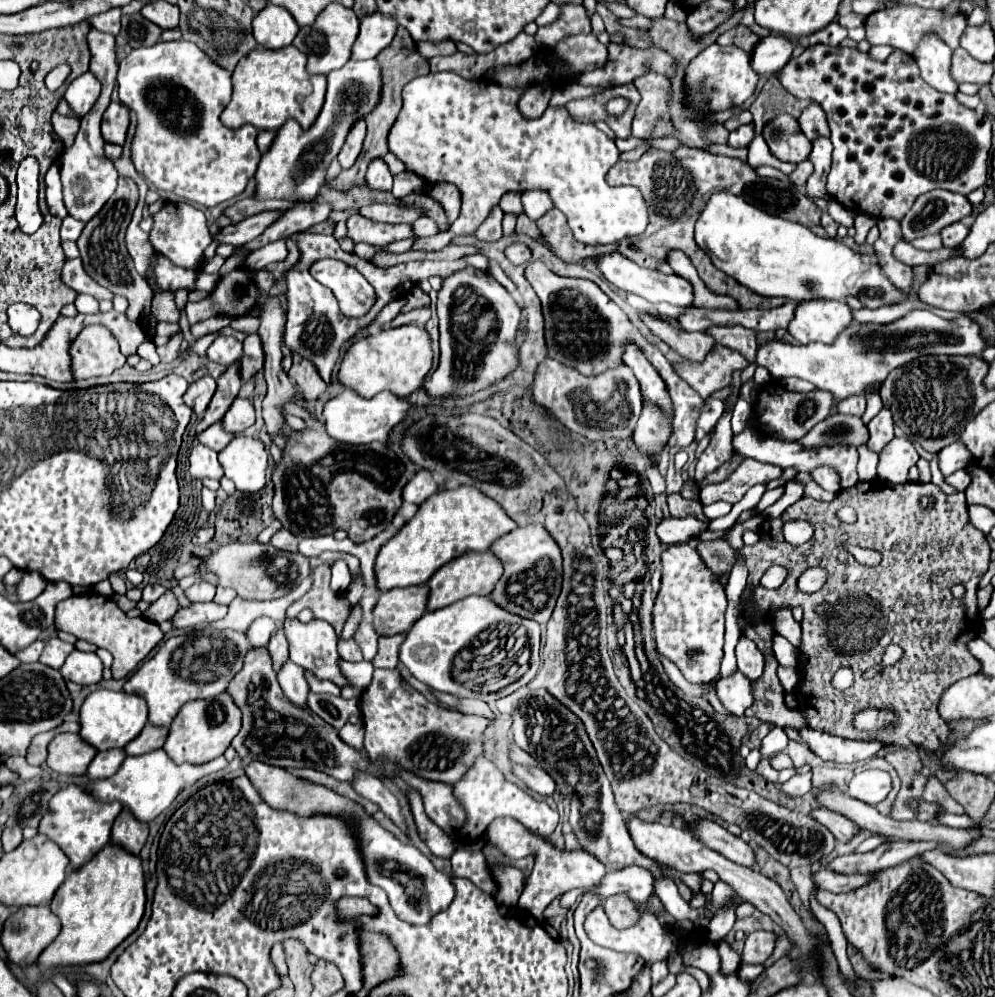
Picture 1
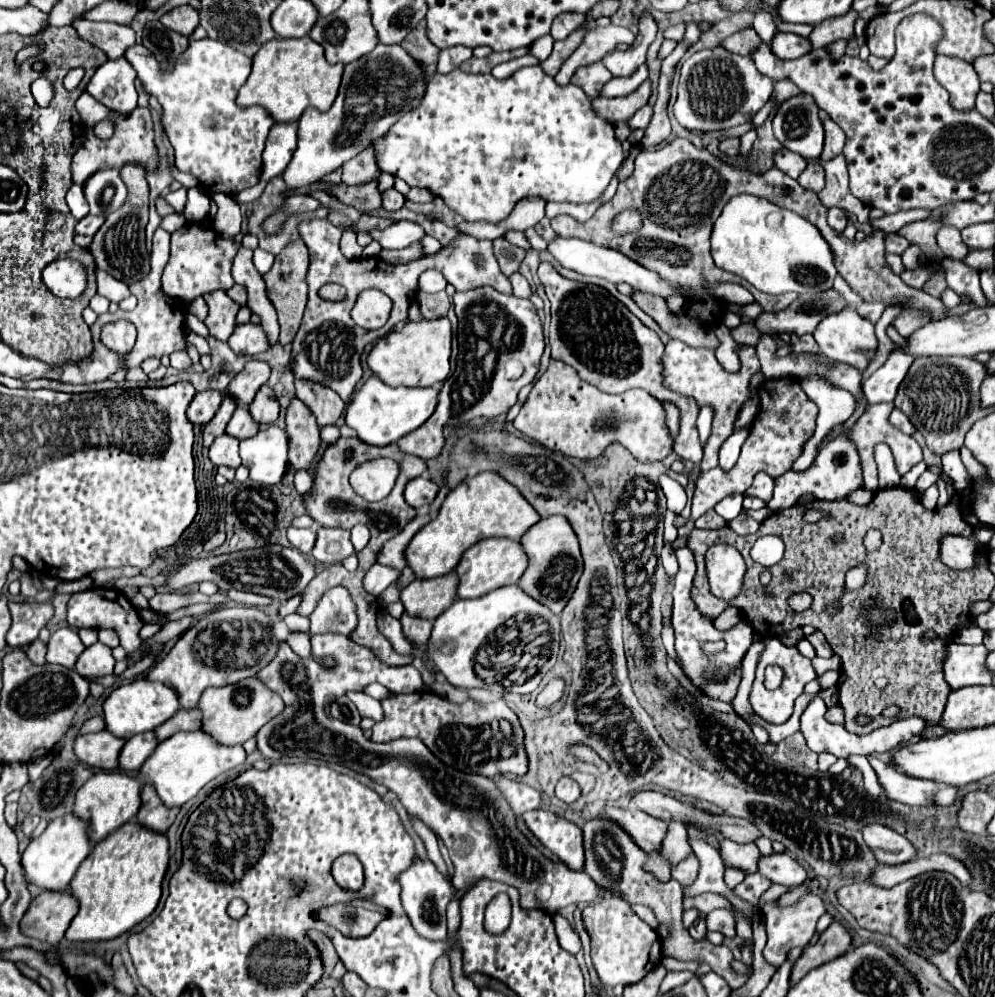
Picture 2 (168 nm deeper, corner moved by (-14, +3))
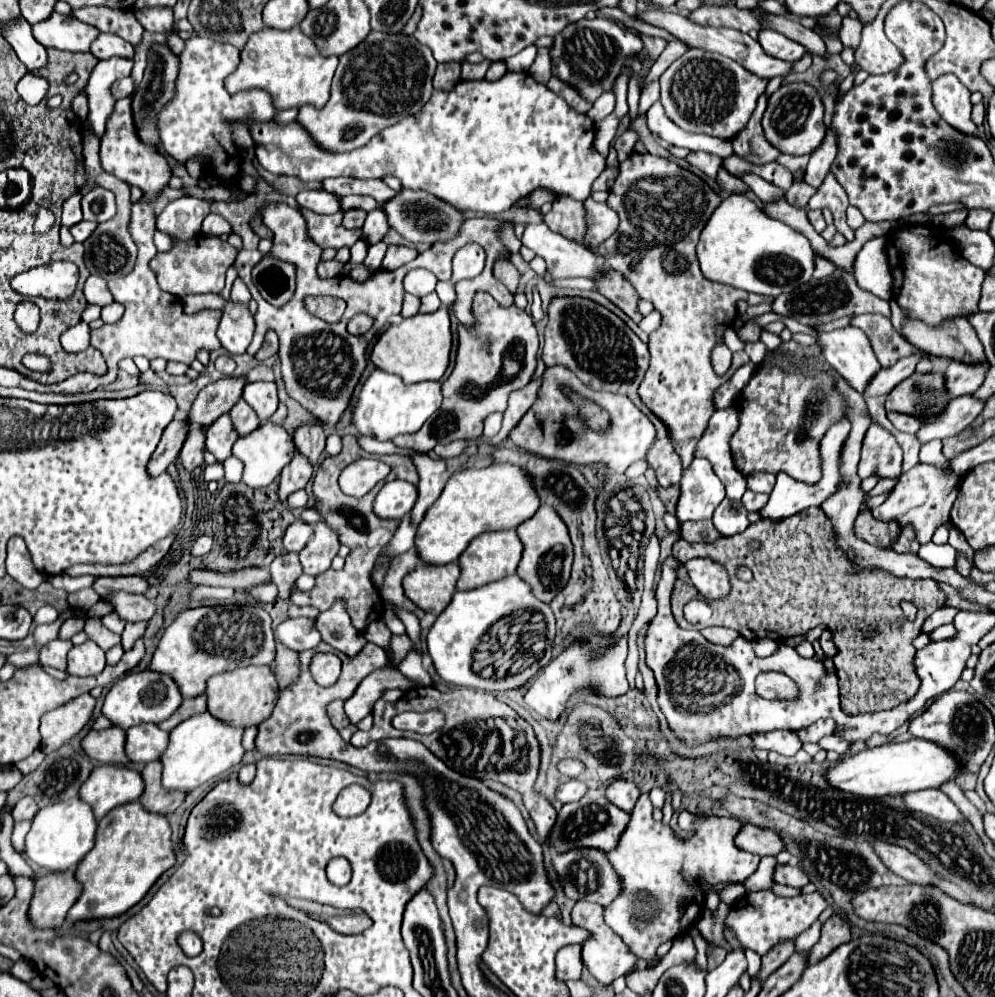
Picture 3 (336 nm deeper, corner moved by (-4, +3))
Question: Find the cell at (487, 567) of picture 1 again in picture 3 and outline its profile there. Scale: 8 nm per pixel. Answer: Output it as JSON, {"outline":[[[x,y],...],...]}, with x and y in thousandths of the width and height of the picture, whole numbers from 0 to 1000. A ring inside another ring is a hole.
{"outline":[[[519,531],[487,534],[479,538],[461,559],[463,579],[459,583],[459,591],[471,593],[471,591],[485,589],[493,583],[502,583],[510,577],[516,577],[524,563],[524,553],[526,553],[526,545],[520,539]]]}

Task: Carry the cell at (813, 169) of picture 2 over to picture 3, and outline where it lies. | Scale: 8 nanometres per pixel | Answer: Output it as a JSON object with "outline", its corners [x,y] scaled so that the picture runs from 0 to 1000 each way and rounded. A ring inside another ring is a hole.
{"outline":[[[799,182],[799,184],[795,186],[795,190],[789,194],[789,200],[791,200],[797,208],[805,208],[805,210],[809,210],[809,208],[811,208],[811,202],[815,200],[817,194],[819,194],[817,188],[809,186],[807,182]]]}

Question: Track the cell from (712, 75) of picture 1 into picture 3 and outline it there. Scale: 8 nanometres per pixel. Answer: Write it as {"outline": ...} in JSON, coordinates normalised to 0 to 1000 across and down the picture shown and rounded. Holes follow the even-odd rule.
{"outline":[[[692,49],[664,75],[664,103],[670,117],[684,129],[733,141],[751,125],[761,97],[769,87],[771,79],[753,73],[741,61],[713,51]]]}

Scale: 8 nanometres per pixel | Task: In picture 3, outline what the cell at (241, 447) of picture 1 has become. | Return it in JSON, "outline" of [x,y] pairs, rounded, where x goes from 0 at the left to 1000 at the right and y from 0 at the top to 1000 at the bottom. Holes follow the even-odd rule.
{"outline":[[[264,424],[262,428],[258,428],[258,432],[244,436],[236,442],[234,446],[234,456],[240,458],[246,464],[246,472],[244,472],[244,482],[250,488],[268,488],[270,484],[274,484],[286,466],[292,464],[294,456],[296,456],[296,444],[294,444],[294,436],[288,434],[282,426],[278,424]]]}

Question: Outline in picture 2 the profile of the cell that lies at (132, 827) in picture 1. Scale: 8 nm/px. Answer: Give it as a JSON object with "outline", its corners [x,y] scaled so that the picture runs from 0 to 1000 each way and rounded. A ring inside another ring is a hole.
{"outline":[[[144,789],[142,793],[142,811],[136,819],[138,825],[150,829],[156,836],[166,836],[176,821],[176,811],[164,809],[162,801],[156,797],[154,789]]]}

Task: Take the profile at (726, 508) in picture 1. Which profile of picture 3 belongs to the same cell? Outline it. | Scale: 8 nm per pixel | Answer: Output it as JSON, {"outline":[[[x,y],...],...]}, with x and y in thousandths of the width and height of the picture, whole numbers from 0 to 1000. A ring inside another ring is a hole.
{"outline":[[[696,460],[696,464],[686,472],[682,488],[684,494],[678,511],[682,525],[715,521],[725,501],[729,501],[729,486],[717,474],[717,468],[711,460]]]}

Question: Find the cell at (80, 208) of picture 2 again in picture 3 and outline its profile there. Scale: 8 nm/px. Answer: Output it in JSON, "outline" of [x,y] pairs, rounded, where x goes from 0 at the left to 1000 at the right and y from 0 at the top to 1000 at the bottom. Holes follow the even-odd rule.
{"outline":[[[77,194],[77,196],[71,196],[71,198],[65,202],[61,224],[63,224],[65,228],[73,228],[73,226],[79,224],[81,220],[83,220],[83,216],[81,216],[81,196]]]}

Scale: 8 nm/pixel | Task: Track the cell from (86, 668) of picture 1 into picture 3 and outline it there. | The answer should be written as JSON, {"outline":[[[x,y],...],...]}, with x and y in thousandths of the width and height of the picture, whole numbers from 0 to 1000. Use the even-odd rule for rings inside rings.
{"outline":[[[91,641],[75,647],[69,653],[69,675],[79,679],[89,679],[102,675],[106,669],[106,653]]]}

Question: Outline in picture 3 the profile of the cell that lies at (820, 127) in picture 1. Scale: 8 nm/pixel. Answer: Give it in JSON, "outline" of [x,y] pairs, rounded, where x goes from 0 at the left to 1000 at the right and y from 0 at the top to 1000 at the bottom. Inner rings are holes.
{"outline":[[[831,129],[831,137],[827,139],[825,147],[821,151],[817,151],[817,155],[813,159],[813,165],[809,170],[809,184],[823,190],[829,176],[835,172],[839,155],[841,155],[841,143],[839,143],[835,129]]]}

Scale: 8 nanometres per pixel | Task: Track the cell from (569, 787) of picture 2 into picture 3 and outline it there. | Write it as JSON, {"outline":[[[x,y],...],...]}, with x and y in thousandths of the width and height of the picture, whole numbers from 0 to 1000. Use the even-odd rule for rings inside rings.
{"outline":[[[574,781],[574,783],[566,785],[566,787],[560,791],[560,801],[562,801],[564,805],[572,805],[572,803],[584,801],[588,795],[590,795],[590,787],[588,787],[586,783]]]}

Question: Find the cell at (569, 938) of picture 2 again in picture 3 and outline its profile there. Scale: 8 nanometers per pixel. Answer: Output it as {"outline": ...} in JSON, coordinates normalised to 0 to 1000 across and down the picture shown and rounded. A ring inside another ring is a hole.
{"outline":[[[570,948],[562,952],[560,956],[560,982],[562,984],[583,983],[584,972],[584,948]]]}

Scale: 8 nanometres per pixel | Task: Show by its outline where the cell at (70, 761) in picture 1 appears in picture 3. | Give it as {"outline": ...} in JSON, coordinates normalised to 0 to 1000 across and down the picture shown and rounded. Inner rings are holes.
{"outline":[[[110,729],[106,733],[91,733],[83,741],[85,755],[99,765],[130,767],[126,757],[126,733],[122,729]]]}

